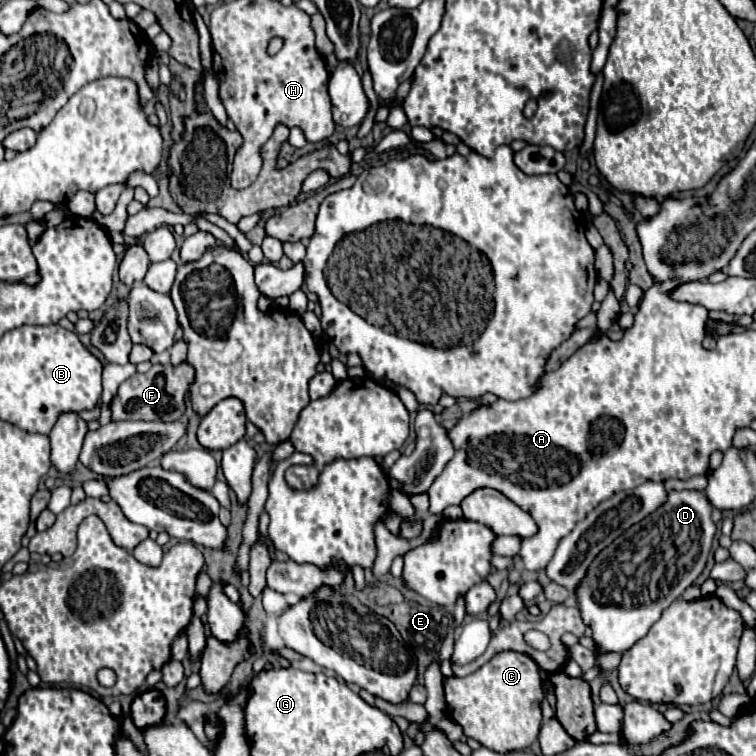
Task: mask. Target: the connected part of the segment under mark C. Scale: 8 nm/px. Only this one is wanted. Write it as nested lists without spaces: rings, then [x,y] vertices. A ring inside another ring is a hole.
[[[500,651],[464,679],[454,675],[446,677],[444,693],[448,717],[464,729],[466,737],[476,739],[492,751],[508,753],[528,749],[538,737],[542,725],[542,679],[534,659],[524,653]]]

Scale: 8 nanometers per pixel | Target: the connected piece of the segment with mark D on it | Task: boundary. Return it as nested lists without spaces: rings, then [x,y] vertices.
[[[670,491],[668,501],[630,527],[624,535],[618,535],[606,551],[602,551],[592,565],[588,567],[588,573],[576,587],[576,605],[580,609],[582,621],[592,629],[592,641],[596,645],[594,657],[604,653],[624,653],[628,651],[636,641],[640,641],[650,627],[660,619],[662,611],[678,599],[686,587],[690,587],[698,575],[702,573],[706,565],[706,557],[710,553],[712,537],[716,533],[716,525],[710,519],[712,505],[700,491]]]

